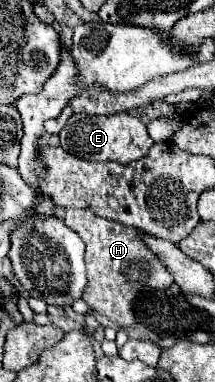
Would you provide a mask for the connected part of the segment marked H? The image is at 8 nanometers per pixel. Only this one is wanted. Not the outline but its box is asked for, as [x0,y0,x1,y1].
[66,208,174,328]

